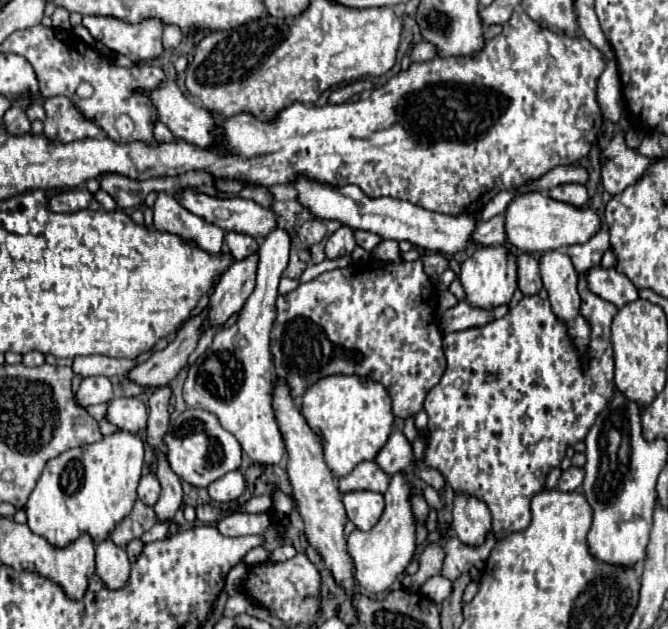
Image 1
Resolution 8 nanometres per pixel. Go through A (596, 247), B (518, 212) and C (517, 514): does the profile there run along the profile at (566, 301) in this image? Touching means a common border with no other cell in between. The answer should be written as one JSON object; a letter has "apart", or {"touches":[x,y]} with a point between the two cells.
{"A":{"touches":[571,261]},"B":{"touches":[553,249]},"C":{"touches":[580,314]}}

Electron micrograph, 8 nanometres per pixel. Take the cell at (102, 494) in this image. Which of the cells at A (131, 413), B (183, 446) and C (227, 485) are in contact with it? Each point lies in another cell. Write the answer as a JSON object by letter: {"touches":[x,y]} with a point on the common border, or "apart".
{"A":{"touches":[129,432]},"B":"apart","C":"apart"}

